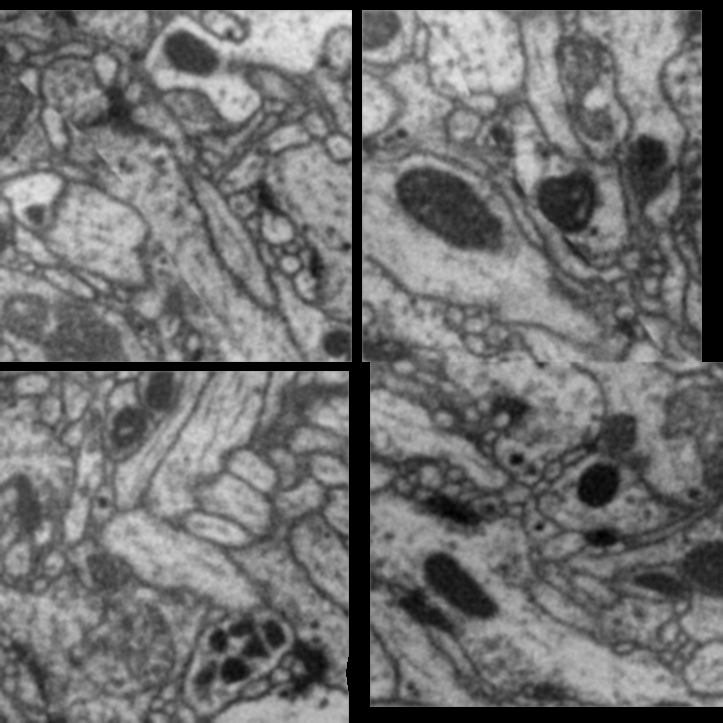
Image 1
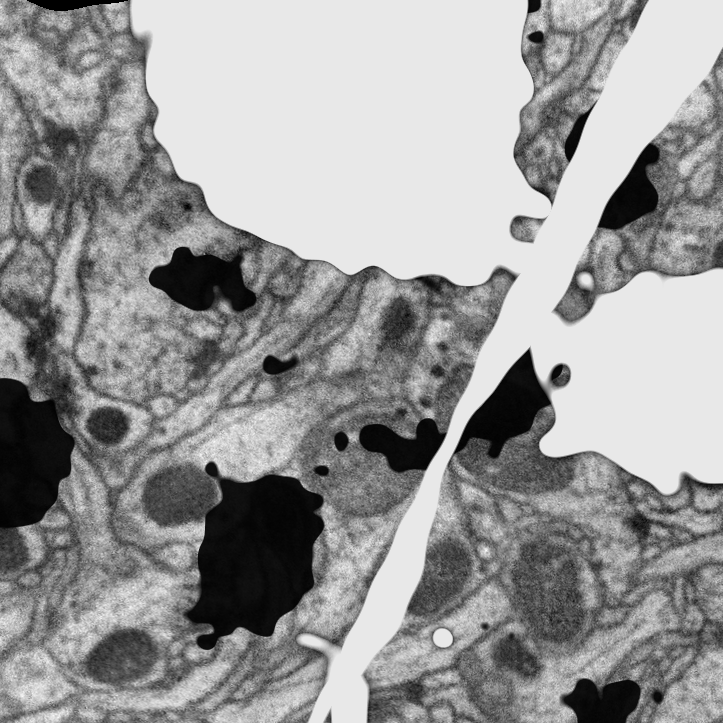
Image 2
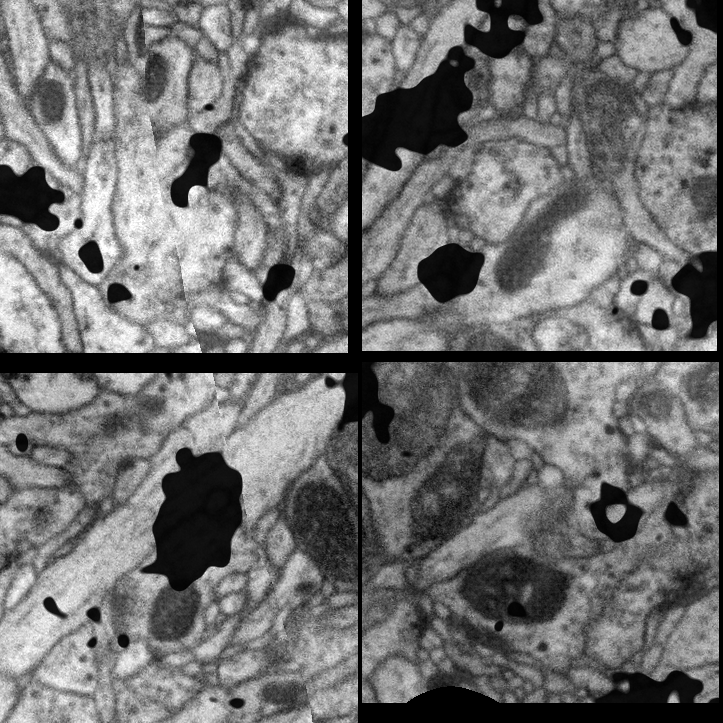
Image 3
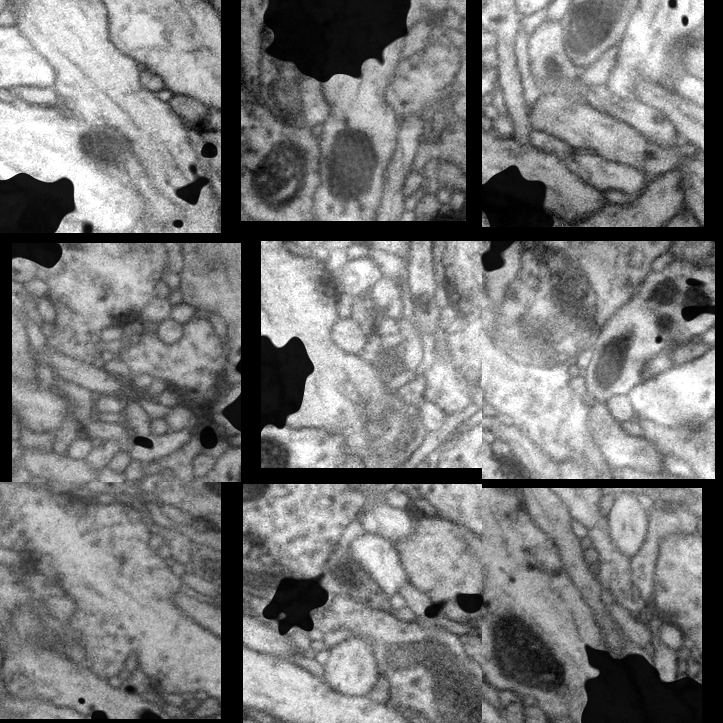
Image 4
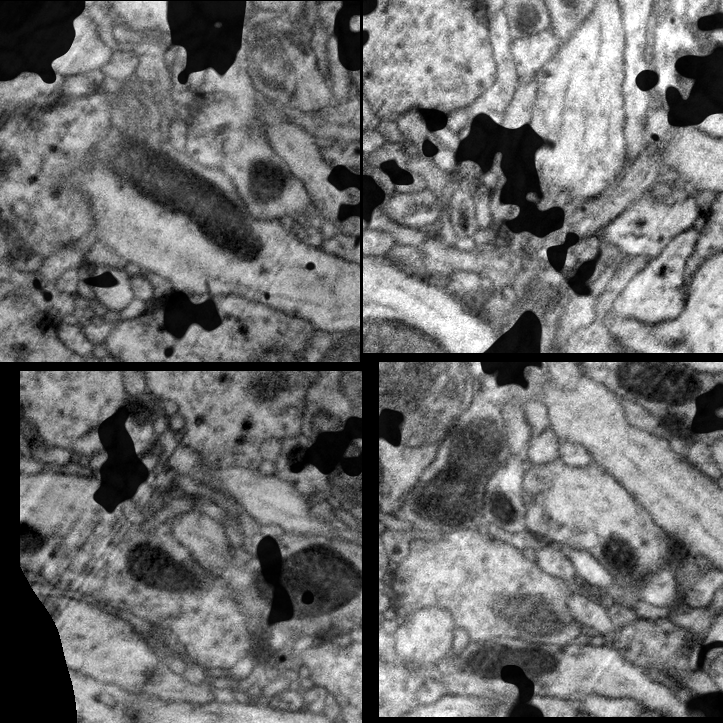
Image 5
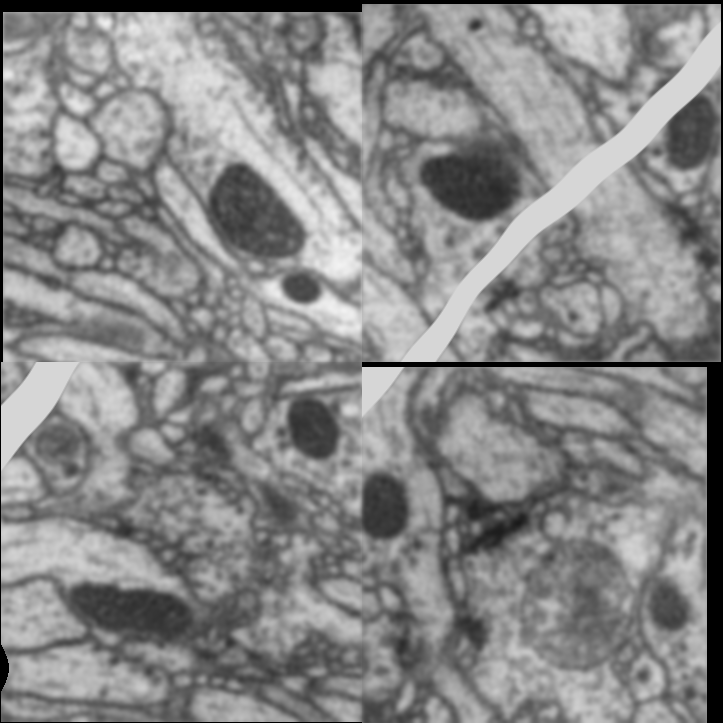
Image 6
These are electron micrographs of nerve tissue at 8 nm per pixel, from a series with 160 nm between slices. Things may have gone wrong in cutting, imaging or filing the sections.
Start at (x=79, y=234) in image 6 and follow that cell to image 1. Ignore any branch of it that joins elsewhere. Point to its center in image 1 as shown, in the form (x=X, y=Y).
(x=713, y=669)

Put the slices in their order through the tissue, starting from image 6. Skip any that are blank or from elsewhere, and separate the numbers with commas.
6, 4, 1, 5, 3, 2

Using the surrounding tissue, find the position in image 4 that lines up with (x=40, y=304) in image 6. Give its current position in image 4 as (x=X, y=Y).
(x=320, y=712)

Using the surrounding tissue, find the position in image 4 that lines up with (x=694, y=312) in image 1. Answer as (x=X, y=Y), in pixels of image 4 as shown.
(x=423, y=312)

